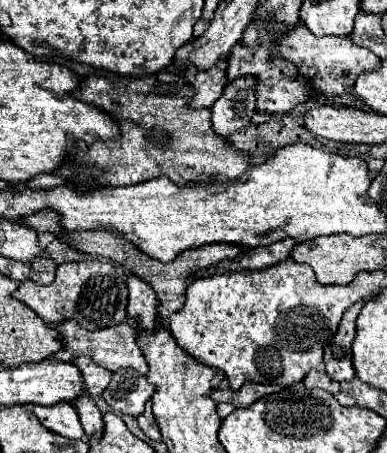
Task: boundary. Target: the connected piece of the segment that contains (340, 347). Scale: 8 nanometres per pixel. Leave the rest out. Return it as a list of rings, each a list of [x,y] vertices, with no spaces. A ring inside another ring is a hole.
[[[363,302],[353,304],[343,314],[343,320],[339,324],[335,338],[325,348],[325,370],[337,382],[349,382],[355,378],[351,344],[355,340],[355,320],[357,320],[357,314],[361,308],[363,308]]]

